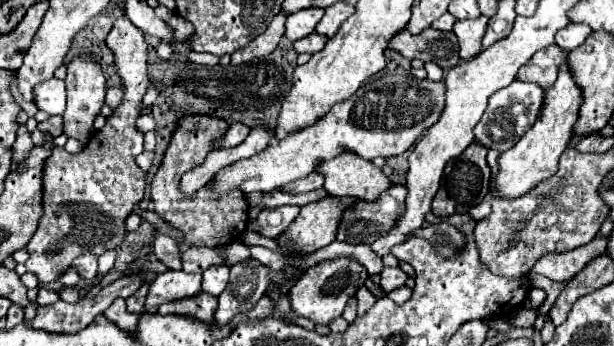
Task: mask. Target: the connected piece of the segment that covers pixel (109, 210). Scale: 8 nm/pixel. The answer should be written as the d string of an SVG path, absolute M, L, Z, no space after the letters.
M116 18L114 26L106 38L108 48L116 56L116 68L124 82L124 100L114 110L110 118L106 118L106 126L92 136L92 140L84 146L80 154L68 154L64 148L52 148L52 156L46 160L44 168L44 216L32 240L28 242L30 258L26 260L28 272L38 276L42 282L56 282L72 262L84 254L92 252L96 258L106 250L116 250L126 238L126 218L132 214L134 206L142 200L146 188L146 172L136 166L136 156L144 150L142 148L142 132L136 130L134 122L140 116L140 102L148 88L148 74L146 74L146 42L142 30L138 30L128 18Z

